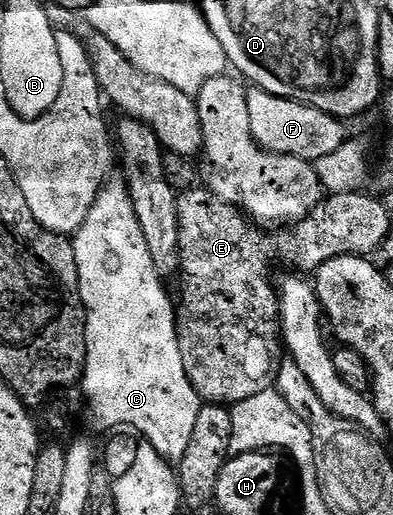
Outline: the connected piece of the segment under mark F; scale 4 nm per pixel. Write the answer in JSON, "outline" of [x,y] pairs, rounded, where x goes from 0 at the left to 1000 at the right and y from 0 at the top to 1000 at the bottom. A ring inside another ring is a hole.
{"outline":[[[641,169],[631,177],[631,210],[636,250],[651,278],[702,301],[746,301],[761,309],[802,313],[840,305],[840,297],[850,297],[880,276],[878,241],[868,233],[784,208],[776,200],[751,200],[743,192],[677,181],[662,169]]]}

